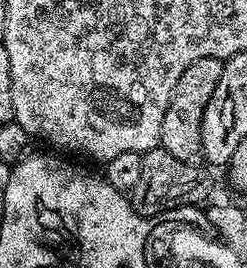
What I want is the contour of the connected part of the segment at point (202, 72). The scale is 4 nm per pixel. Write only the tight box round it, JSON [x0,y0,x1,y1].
[159,57,224,165]

